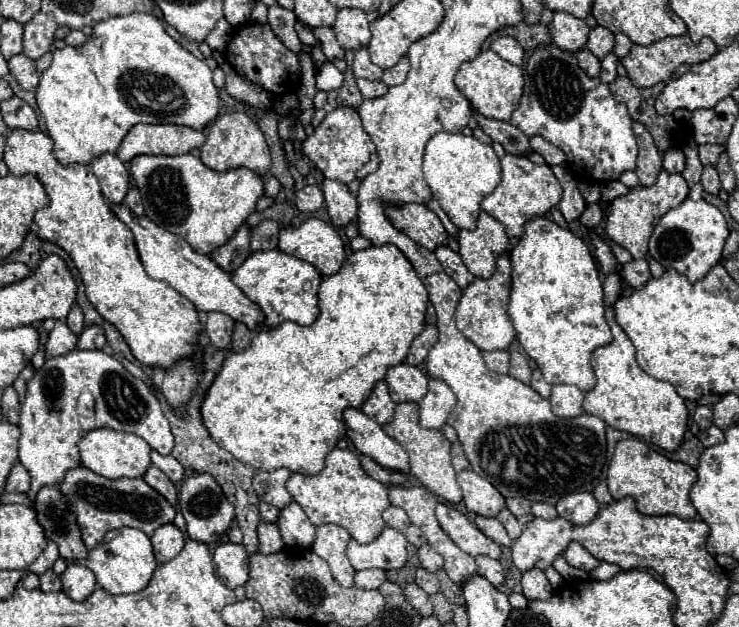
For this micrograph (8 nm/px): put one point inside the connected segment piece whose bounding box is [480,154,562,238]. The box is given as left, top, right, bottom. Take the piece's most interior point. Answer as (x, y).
(527, 190)

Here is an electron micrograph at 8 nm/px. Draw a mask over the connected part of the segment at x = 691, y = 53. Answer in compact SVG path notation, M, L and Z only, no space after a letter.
M676 36L676 38L664 38L648 46L638 46L634 44L628 52L628 56L622 58L622 66L628 72L628 78L636 88L650 88L656 82L666 82L670 74L680 66L680 64L698 64L708 60L710 56L716 54L716 46L710 38L702 38L698 44L690 40L690 36Z

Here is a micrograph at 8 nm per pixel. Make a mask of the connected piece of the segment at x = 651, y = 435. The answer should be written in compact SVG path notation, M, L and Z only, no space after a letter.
M616 272L606 274L604 278L604 302L606 302L606 320L612 328L614 340L592 352L592 368L596 372L596 386L586 392L584 412L602 418L608 426L616 430L630 432L642 440L660 446L662 450L676 450L684 438L689 425L689 412L684 400L676 394L670 382L656 380L648 376L634 358L634 344L630 338L616 326L612 304L620 294L620 276Z

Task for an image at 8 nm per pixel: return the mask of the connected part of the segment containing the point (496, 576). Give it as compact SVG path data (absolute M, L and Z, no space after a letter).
M476 556L476 564L478 564L478 574L484 576L490 584L498 586L504 582L504 568L498 560L488 556Z

